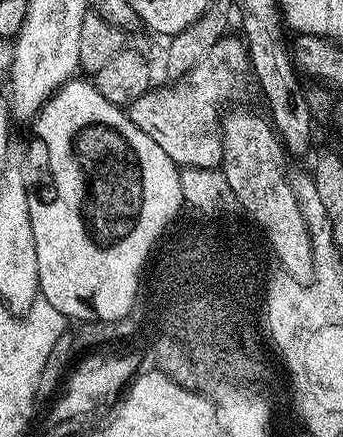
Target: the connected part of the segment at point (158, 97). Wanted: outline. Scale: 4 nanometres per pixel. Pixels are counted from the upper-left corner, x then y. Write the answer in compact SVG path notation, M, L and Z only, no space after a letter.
M227 33L183 76L168 82L168 87L156 86L126 104L129 121L149 133L171 160L180 168L218 168L222 159L221 116L226 99L239 99L252 74L247 45L238 34Z

